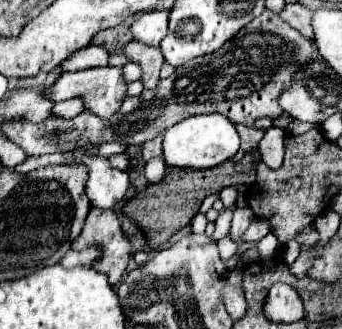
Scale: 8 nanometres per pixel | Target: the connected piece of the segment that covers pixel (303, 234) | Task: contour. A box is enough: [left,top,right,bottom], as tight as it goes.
[295,226,319,252]

